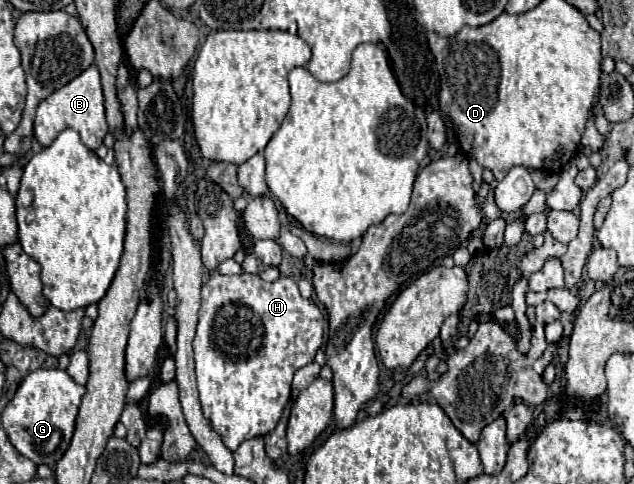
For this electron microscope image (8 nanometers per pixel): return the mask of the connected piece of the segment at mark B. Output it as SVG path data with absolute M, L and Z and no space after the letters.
M92 65L90 69L86 69L82 75L78 75L76 79L72 79L68 85L64 85L62 89L54 91L52 95L48 95L36 109L36 119L34 119L34 137L36 141L46 147L50 145L50 141L54 141L54 137L66 129L72 127L74 131L78 131L82 143L90 149L98 149L102 145L104 135L108 133L108 125L106 125L106 117L104 117L104 99L102 99L102 85L100 85L100 73L96 69L96 65Z

